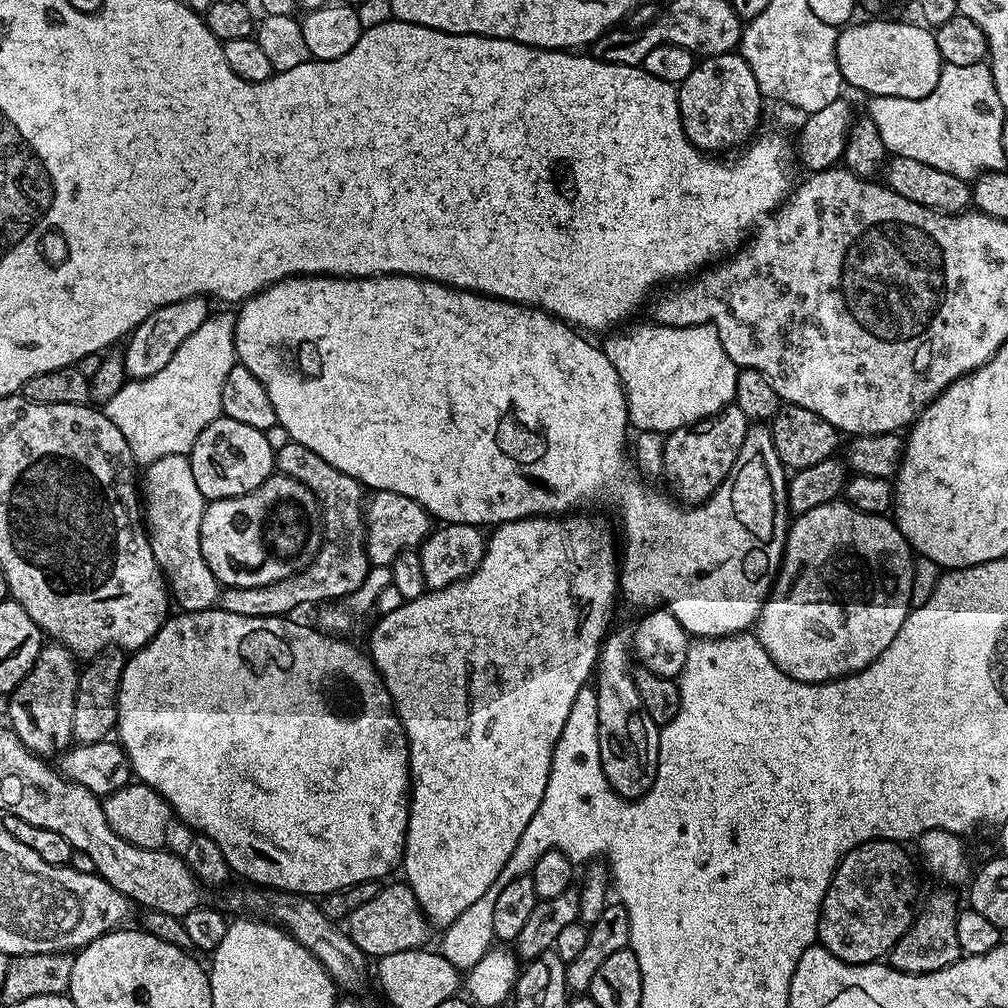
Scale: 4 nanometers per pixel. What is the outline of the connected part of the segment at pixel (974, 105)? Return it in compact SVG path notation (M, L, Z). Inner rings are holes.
M981 62L974 66L944 64L940 70L938 86L934 86L932 95L926 98L911 100L874 96L867 102L866 115L874 122L874 126L878 126L878 134L892 156L915 158L917 162L926 162L926 166L934 166L934 170L946 170L946 174L954 174L954 178L969 182L975 180L981 172L1003 165L1000 163L1006 156L1006 149L1002 146L1002 126L1006 122L1006 113L1002 110L1002 102L998 102L998 90L994 86L992 69L987 63Z

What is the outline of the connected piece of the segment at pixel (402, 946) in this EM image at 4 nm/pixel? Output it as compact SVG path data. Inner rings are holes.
M406 882L399 883L385 883L380 892L374 894L370 902L366 902L366 906L358 906L358 910L351 912L346 921L348 937L369 958L389 956L406 950L420 950L427 945L424 943L428 940L430 921L420 909L412 887Z

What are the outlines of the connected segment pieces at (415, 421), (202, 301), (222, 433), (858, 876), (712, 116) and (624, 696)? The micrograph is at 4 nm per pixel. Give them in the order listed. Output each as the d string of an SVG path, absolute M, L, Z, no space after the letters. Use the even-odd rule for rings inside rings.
M287 276L243 301L235 318L236 359L266 390L274 406L276 423L284 427L289 441L306 446L306 450L314 450L318 458L330 462L334 470L350 474L350 478L363 484L365 489L406 494L406 498L414 498L414 502L437 521L477 526L495 526L511 520L525 520L528 516L559 516L587 509L584 508L587 504L605 504L620 515L625 550L636 552L636 557L632 557L623 548L618 556L618 592L623 599L625 596L634 607L643 610L666 606L666 611L682 622L692 638L737 636L740 632L748 632L759 620L762 606L772 593L772 582L784 557L784 543L790 527L786 469L778 458L771 427L753 423L743 438L730 474L716 493L701 504L685 507L671 495L655 492L648 485L651 483L642 479L629 453L628 456L624 453L624 431L630 428L628 407L618 370L610 366L610 358L606 358L603 347L596 345L595 348L587 335L541 308L497 300L479 292L462 292L433 280L420 280L417 276Z
M191 296L154 310L154 314L143 320L123 345L125 377L128 380L145 380L150 378L150 374L158 374L158 370L162 370L162 366L166 366L166 362L174 358L174 350L178 350L178 346L182 346L182 342L186 342L186 338L190 338L190 334L194 334L194 330L198 330L202 322L206 322L206 318L210 315L208 304L209 301L205 297Z
M221 415L219 420L210 422L202 434L198 434L198 442L194 442L190 453L194 482L198 482L198 490L202 490L205 501L225 500L242 494L250 494L268 476L274 472L274 453L270 442L266 442L266 434L262 430L254 430L254 426L245 426L243 422L234 422L234 418Z
M871 840L846 853L832 875L826 898L820 907L820 921L816 927L819 947L847 964L875 964L891 953L898 938L910 930L921 899L920 880L916 877L918 864L908 857L904 848L907 847L903 843L894 840Z
M735 51L693 63L690 78L678 85L676 97L686 138L702 152L724 154L727 148L739 149L757 135L762 97L753 71Z
M609 631L600 646L600 658L594 669L594 695L598 718L598 750L606 782L623 800L636 800L645 796L654 786L658 770L660 728L650 718L647 708L632 681L628 668L630 640L626 635Z

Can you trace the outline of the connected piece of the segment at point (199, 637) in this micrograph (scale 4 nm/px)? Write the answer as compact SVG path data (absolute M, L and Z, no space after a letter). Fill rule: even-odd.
M213 606L213 607L211 607L211 608L207 608L207 609L206 609L206 610L202 610L202 611L201 611L201 612L185 612L185 611L181 611L181 612L180 612L180 613L179 613L179 615L180 615L180 616L176 616L176 614L172 614L172 615L169 615L169 617L168 617L168 619L167 619L167 620L165 620L165 621L164 621L164 624L163 624L163 626L162 626L162 627L160 627L160 629L159 629L159 630L158 630L158 634L156 634L156 635L155 635L155 636L154 636L154 638L153 638L153 639L152 639L152 640L151 640L151 641L150 641L150 642L149 642L149 644L147 644L147 646L145 646L145 648L137 648L137 649L135 649L135 651L133 651L133 652L132 652L132 653L131 653L131 655L129 655L129 656L128 656L128 657L127 657L127 660L126 660L126 663L125 663L125 665L124 665L124 672L123 672L123 674L121 674L121 676L120 676L120 693L119 693L119 694L118 694L118 698L117 698L117 699L116 699L116 726L115 726L115 729L114 729L114 732L115 732L115 735L116 735L116 736L117 736L117 737L118 737L118 743L119 743L119 745L120 745L120 747L121 747L121 748L123 748L123 750L124 750L124 753L125 753L125 754L126 754L126 755L128 755L128 762L129 762L129 764L131 764L131 766L132 766L132 774L133 774L133 777L135 777L135 779L136 779L136 780L137 780L137 781L139 781L139 783L142 783L142 784L148 784L148 785L150 785L150 786L151 786L151 787L152 787L152 788L153 788L153 789L154 789L154 790L158 790L158 794L162 794L162 798L163 798L163 799L164 799L164 800L165 800L165 802L166 802L166 803L167 803L167 804L168 804L168 806L169 806L169 808L171 808L171 809L172 809L172 811L173 811L173 813L175 813L175 815L176 815L176 816L177 816L177 817L179 817L179 819L180 819L180 816L181 816L181 818L182 818L182 819L184 819L184 820L185 820L185 822L186 822L186 823L188 823L188 824L189 824L189 826L190 826L190 827L192 827L192 828L196 828L196 829L192 829L192 830L195 830L195 831L196 831L196 832L197 832L197 833L199 833L199 835L201 835L201 836L209 836L209 837L210 837L210 838L214 838L214 842L218 842L218 846L222 846L222 854L226 854L226 862L227 862L227 863L228 863L228 866L229 866L229 869L231 869L231 871L232 871L232 872L233 872L233 873L235 873L235 875L236 875L236 872L237 872L237 874L238 874L238 875L240 875L240 876L245 876L245 878L246 878L246 879L248 879L248 880L245 880L245 881L247 881L247 883L248 883L248 884L249 884L249 885L252 885L252 886L259 886L259 887L262 887L262 888L271 888L271 889L273 889L273 890L275 890L275 891L277 891L277 892L297 892L297 894L298 894L298 895L299 895L299 896L306 896L306 897L309 897L309 898L319 898L319 897L321 897L321 896L325 896L325 894L326 894L326 893L327 893L327 892L333 892L333 891L334 891L334 890L342 890L342 889L343 889L343 888L345 888L345 887L346 887L346 886L354 886L354 885L355 885L355 884L357 884L357 883L358 883L358 882L366 882L366 881L367 881L367 880L374 880L374 881L377 881L377 882L380 882L380 881L383 881L383 880L384 880L384 879L385 879L385 878L388 878L388 877L384 877L384 878L383 878L383 876L388 876L388 875L390 875L390 874L391 874L391 872L392 872L392 871L394 871L394 870L395 870L395 868L396 868L396 871L397 871L397 868L398 868L398 865L399 865L399 864L400 864L400 863L401 863L401 861L403 861L403 859L404 859L404 843L405 843L405 842L406 842L406 830L407 830L407 829L408 829L408 797L409 797L409 795L410 795L410 777L409 777L409 775L408 775L408 739L407 739L407 738L406 738L406 734L405 734L405 733L404 733L404 726L403 726L403 724L402 724L402 722L401 722L401 721L400 721L400 716L399 716L399 714L398 714L398 713L397 713L397 712L396 712L396 706L395 706L395 704L393 704L393 703L392 703L392 695L391 695L391 693L389 693L389 692L388 692L388 687L387 687L387 685L385 685L385 684L384 684L384 679L383 679L383 678L381 678L381 677L380 677L380 671L379 671L379 670L377 670L377 668L376 668L376 665L375 665L375 664L373 664L373 662L372 662L372 658L371 658L371 655L369 655L369 653L368 653L368 652L367 652L367 651L364 651L364 650L361 650L361 652L359 652L359 650L358 650L358 649L356 649L356 648L355 648L355 646L354 646L354 645L352 645L352 644L351 644L351 642L350 642L350 641L348 641L348 638L341 638L341 637L340 637L340 636L339 636L339 635L336 635L336 634L329 634L329 633L326 633L326 632L321 632L321 631L320 631L320 629L319 629L319 627L316 627L316 626L312 626L312 628L307 628L307 626L306 626L306 625L304 625L304 624L299 624L299 622L298 622L298 621L296 621L296 620L292 620L292 619L296 619L296 618L285 618L285 617L283 617L283 616L275 616L275 617L274 617L274 618L246 618L246 617L245 617L245 616L239 616L239 615L238 615L238 614L230 614L230 613L229 613L229 612L227 612L227 611L226 611L226 610L222 610L222 609L221 609L221 608L220 608L220 607L218 607L218 606Z

